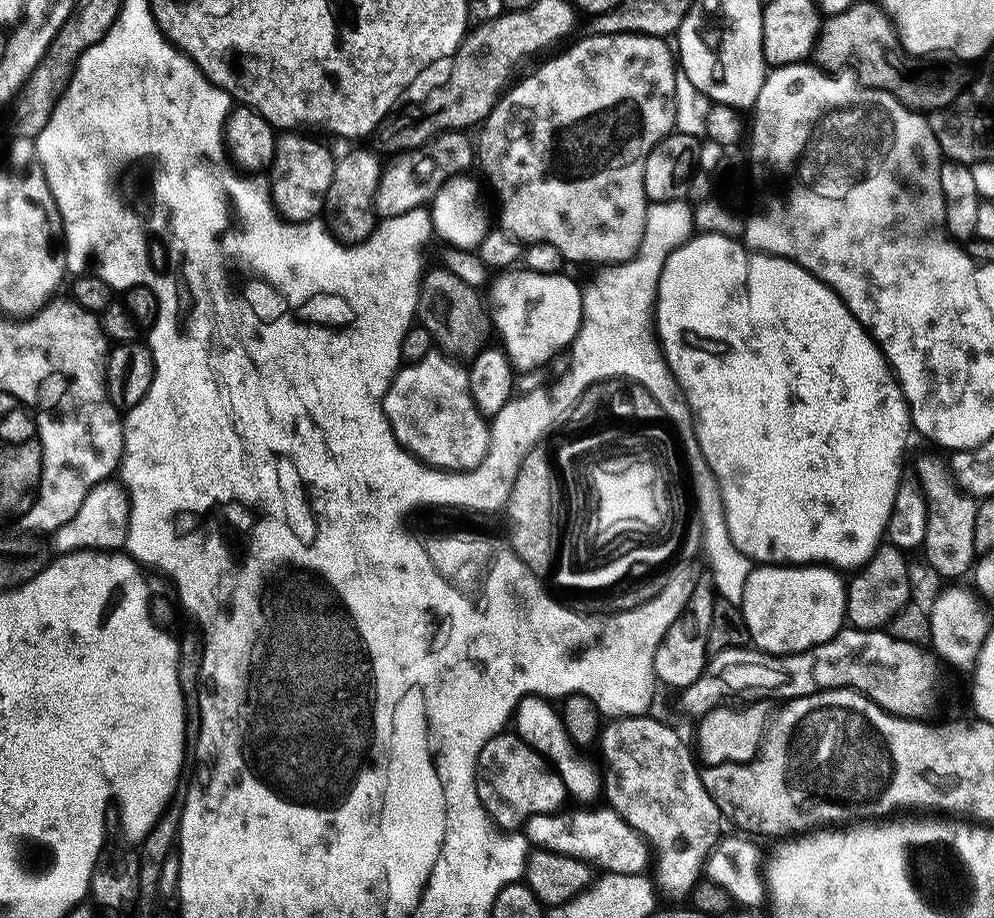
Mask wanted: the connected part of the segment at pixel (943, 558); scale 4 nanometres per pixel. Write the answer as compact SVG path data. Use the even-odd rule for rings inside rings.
M920 456L916 460L914 475L920 482L928 500L926 518L926 538L922 553L928 564L940 576L960 576L971 569L978 553L974 546L974 518L978 507L977 501L968 493L956 487L949 465L936 456Z

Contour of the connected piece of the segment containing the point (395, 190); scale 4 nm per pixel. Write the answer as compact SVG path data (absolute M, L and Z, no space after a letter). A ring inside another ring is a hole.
M460 130L441 132L420 148L393 155L392 161L383 165L376 184L377 217L387 218L406 214L406 210L423 208L448 179L467 173L467 168L474 164L474 144L464 136L467 135Z

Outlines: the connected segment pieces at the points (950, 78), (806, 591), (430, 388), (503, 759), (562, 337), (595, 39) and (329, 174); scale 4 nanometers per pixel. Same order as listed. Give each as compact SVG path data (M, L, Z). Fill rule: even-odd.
M858 2L838 14L828 16L821 23L820 33L816 36L816 67L833 74L851 70L856 79L867 88L888 92L898 98L898 102L921 114L931 114L955 104L956 97L966 84L958 69L943 68L940 64L931 64L932 62L931 59L909 56L905 52L900 39L896 37L895 26L876 2Z
M757 565L749 572L740 599L751 643L761 652L794 654L830 640L845 625L847 585L827 565Z
M439 350L401 367L384 396L384 413L407 452L445 472L471 472L488 447L490 424L476 408L467 371Z
M515 731L500 732L478 754L476 789L484 809L500 826L520 826L534 814L558 812L565 807L564 783L555 767L533 750Z
M523 266L501 271L497 276L492 284L490 319L495 335L500 335L502 351L517 373L543 369L543 364L550 363L576 340L584 317L581 285L568 276L559 276L556 270L532 272Z
M623 32L622 34L585 35L585 40L569 46L565 52L557 54L553 60L536 68L521 84L513 83L496 101L492 113L482 121L480 144L478 140L478 168L488 175L496 196L500 199L499 227L521 242L528 244L547 244L553 253L565 256L576 264L596 264L607 266L621 264L624 260L636 255L642 242L646 226L649 199L644 185L646 158L654 146L676 126L676 107L674 106L674 82L678 71L673 49L667 39L659 36L647 36L641 32Z
M288 130L277 135L276 156L270 169L272 203L284 219L293 222L315 220L324 212L324 199L330 190L336 165L334 155L326 145L300 134L296 130Z

